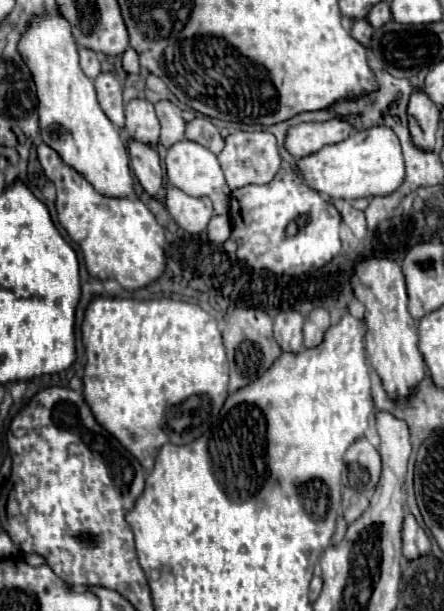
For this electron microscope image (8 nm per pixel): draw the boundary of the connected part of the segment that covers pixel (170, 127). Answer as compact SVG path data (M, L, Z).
M161 100L155 104L155 110L157 110L157 118L161 122L161 136L159 136L159 142L169 148L173 146L175 142L183 140L185 138L185 120L181 116L181 110L167 102L167 100Z

